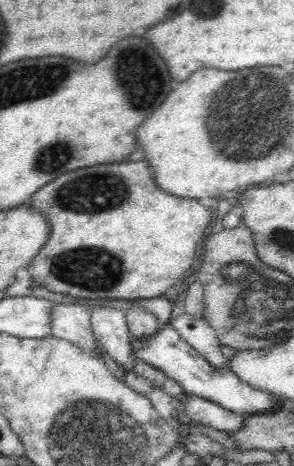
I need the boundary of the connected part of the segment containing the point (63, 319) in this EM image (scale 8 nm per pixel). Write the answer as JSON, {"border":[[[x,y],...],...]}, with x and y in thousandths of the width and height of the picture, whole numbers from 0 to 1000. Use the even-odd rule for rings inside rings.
{"border":[[[259,646],[235,652],[184,650],[170,685],[170,717],[180,725],[265,740],[320,766],[333,766],[323,740],[337,736],[313,712],[306,663]]]}

